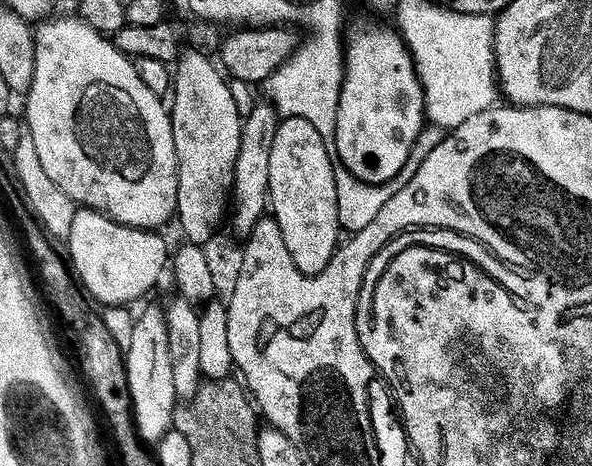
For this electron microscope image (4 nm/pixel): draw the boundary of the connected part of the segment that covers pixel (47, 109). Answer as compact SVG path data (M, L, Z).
M52 16L40 21L34 27L35 32L35 71L31 86L25 92L27 98L27 118L25 117L25 130L31 134L34 147L37 148L37 160L41 160L41 168L45 168L45 176L65 192L71 201L80 207L89 210L99 210L109 215L115 222L126 226L135 226L139 230L158 231L167 221L176 217L175 205L177 204L177 156L173 148L173 128L171 116L164 99L153 93L145 84L141 84L141 76L137 76L135 63L126 54L115 46L114 41L108 35L97 32L85 24L77 16L71 18L59 18Z

